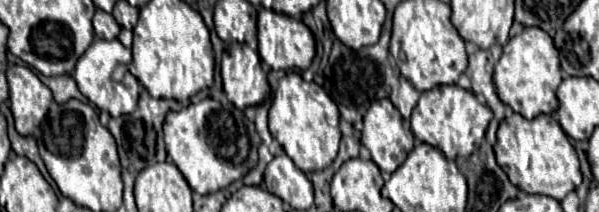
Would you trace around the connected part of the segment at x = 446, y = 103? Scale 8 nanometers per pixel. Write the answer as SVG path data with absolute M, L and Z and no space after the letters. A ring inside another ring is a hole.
M457 84L437 86L421 94L411 114L411 132L417 140L439 148L449 160L455 160L457 156L467 158L481 144L491 118L491 108L481 104L473 92L463 90Z

